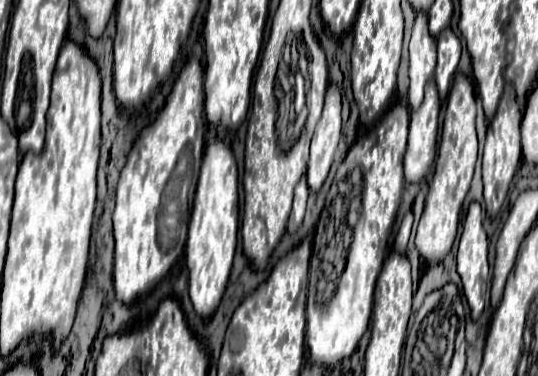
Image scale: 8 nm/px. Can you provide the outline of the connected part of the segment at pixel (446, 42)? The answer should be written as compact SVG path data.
M446 27L440 35L438 35L438 65L436 65L436 85L438 85L438 93L440 99L446 99L452 79L454 79L454 71L456 65L460 61L460 39L452 33L450 27Z

